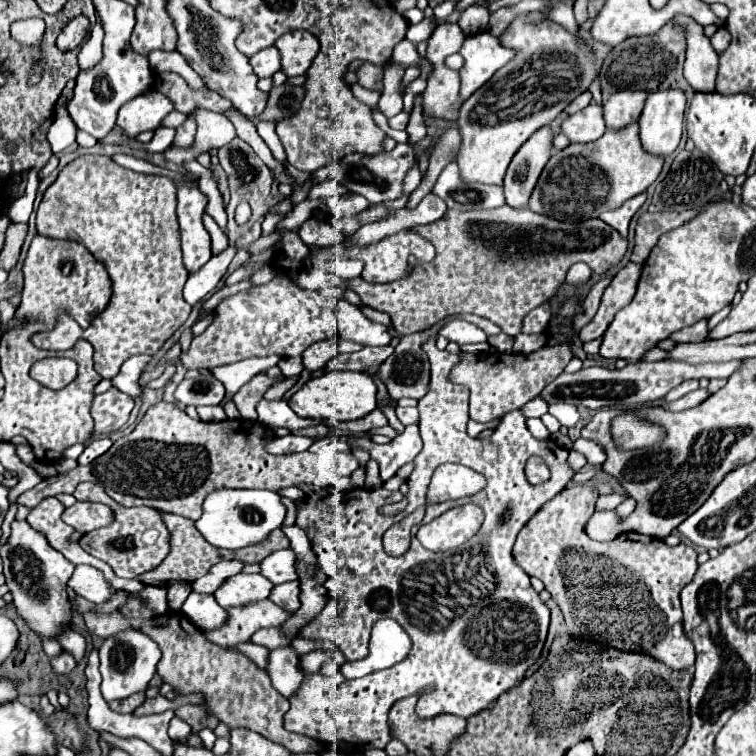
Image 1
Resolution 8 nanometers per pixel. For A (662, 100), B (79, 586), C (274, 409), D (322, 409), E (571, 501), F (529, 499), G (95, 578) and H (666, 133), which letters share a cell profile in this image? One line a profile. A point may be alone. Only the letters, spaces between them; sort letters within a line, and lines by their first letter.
A H
B G
C
D
E
F

